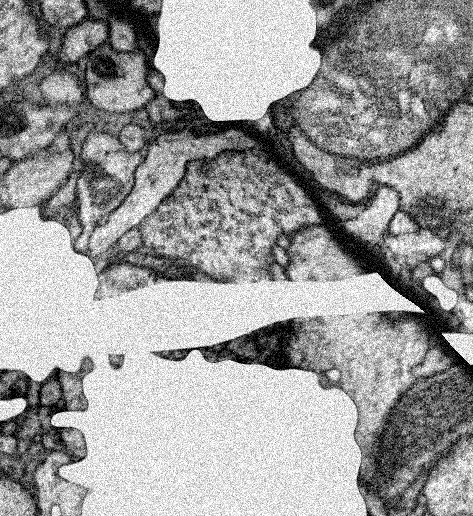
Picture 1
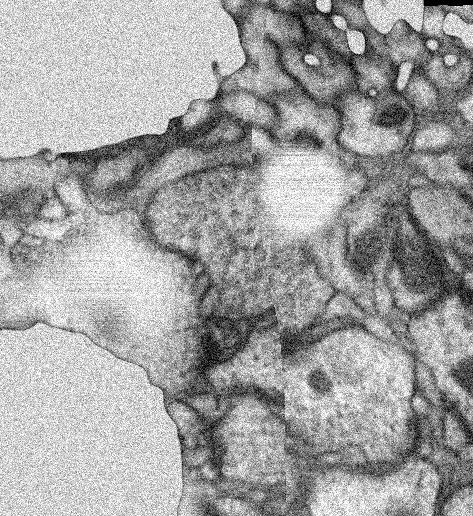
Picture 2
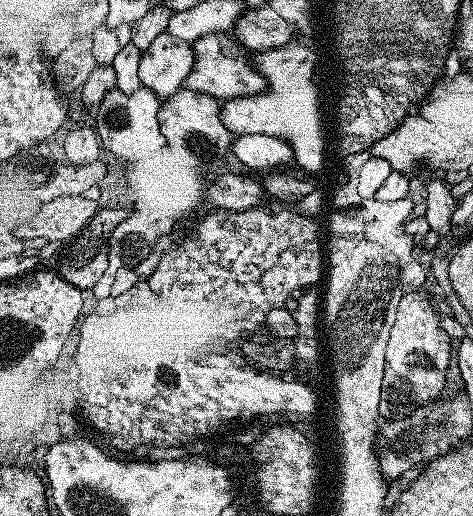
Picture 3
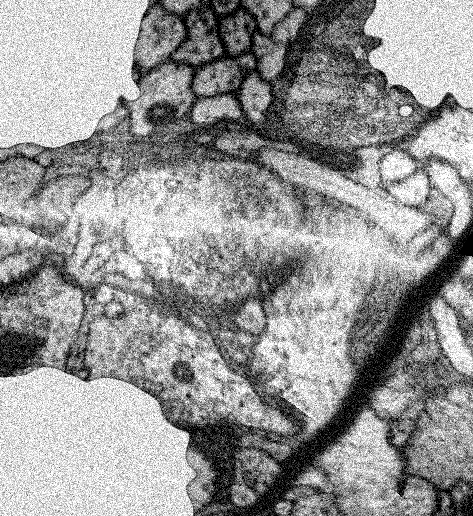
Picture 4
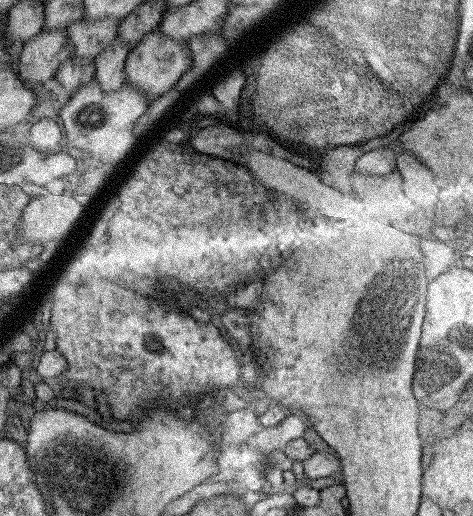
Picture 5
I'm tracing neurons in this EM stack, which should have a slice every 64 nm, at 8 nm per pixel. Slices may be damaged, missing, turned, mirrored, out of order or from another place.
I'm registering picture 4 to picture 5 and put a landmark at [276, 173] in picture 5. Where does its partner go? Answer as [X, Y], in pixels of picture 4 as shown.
[303, 172]

